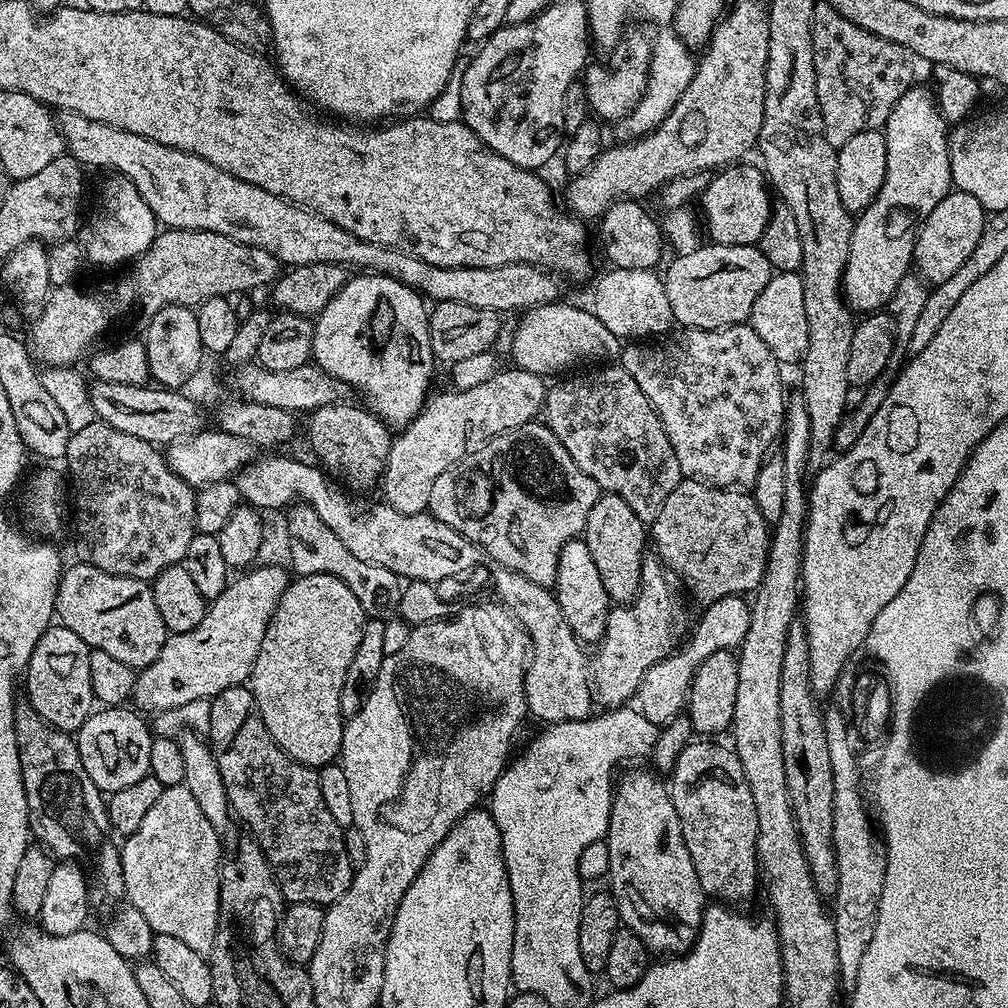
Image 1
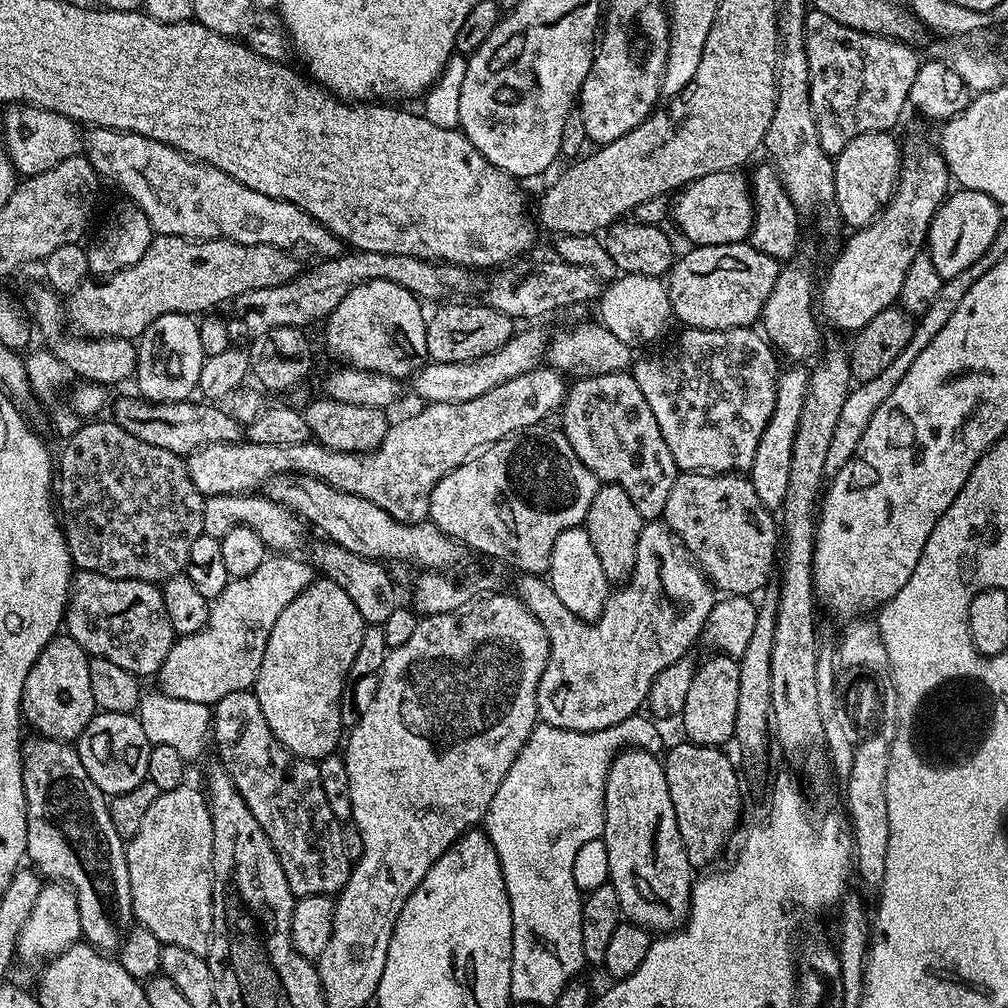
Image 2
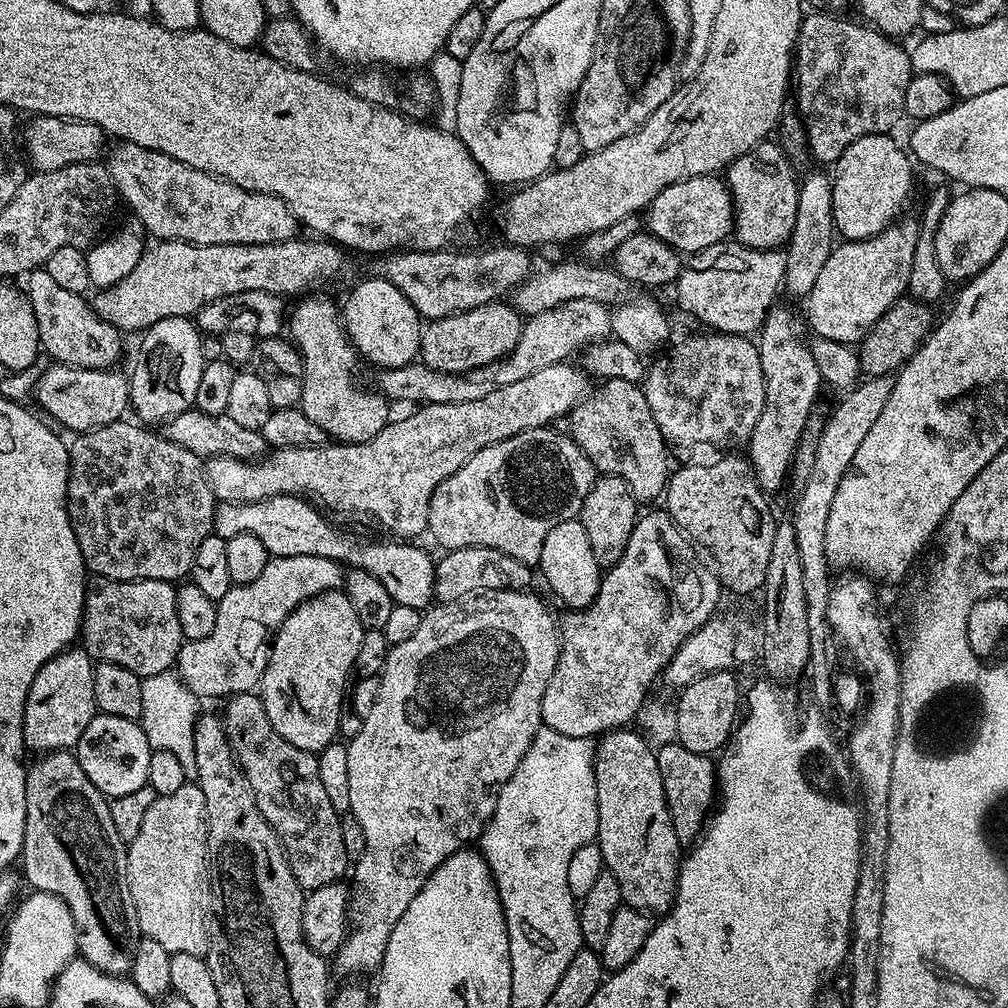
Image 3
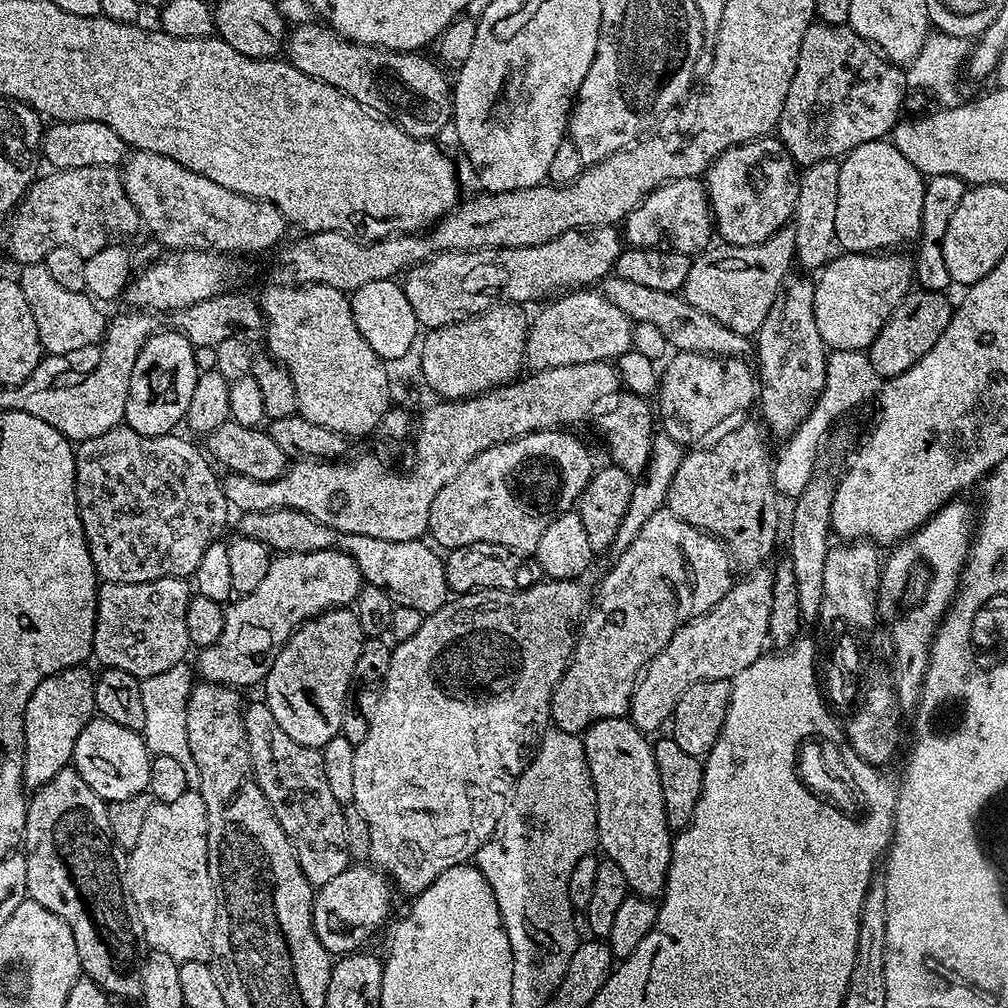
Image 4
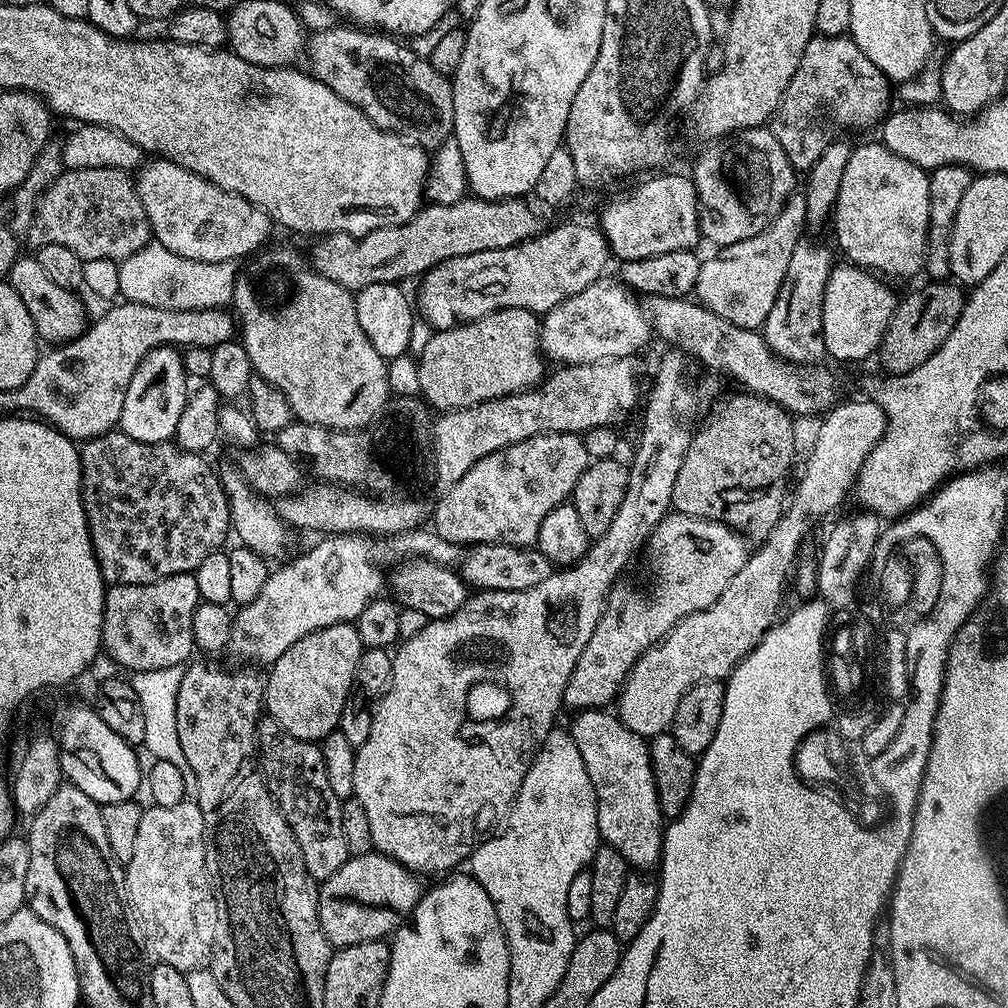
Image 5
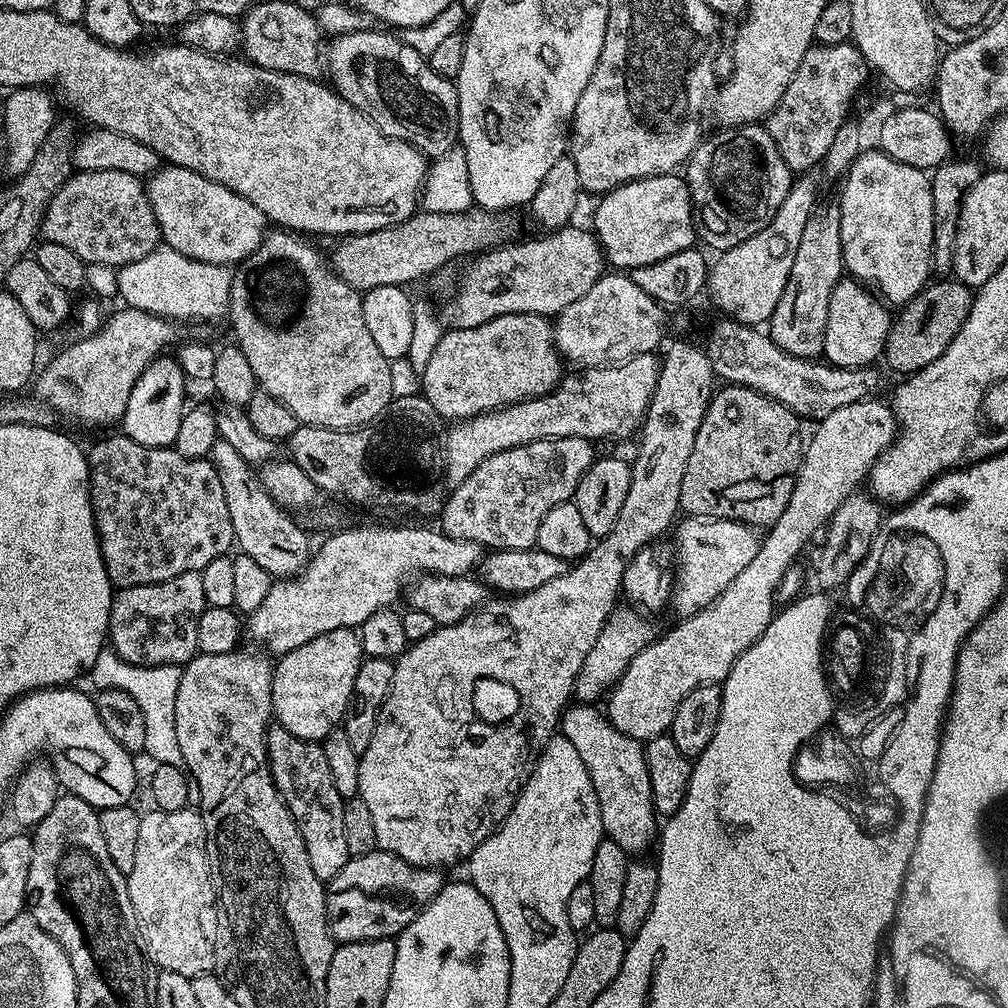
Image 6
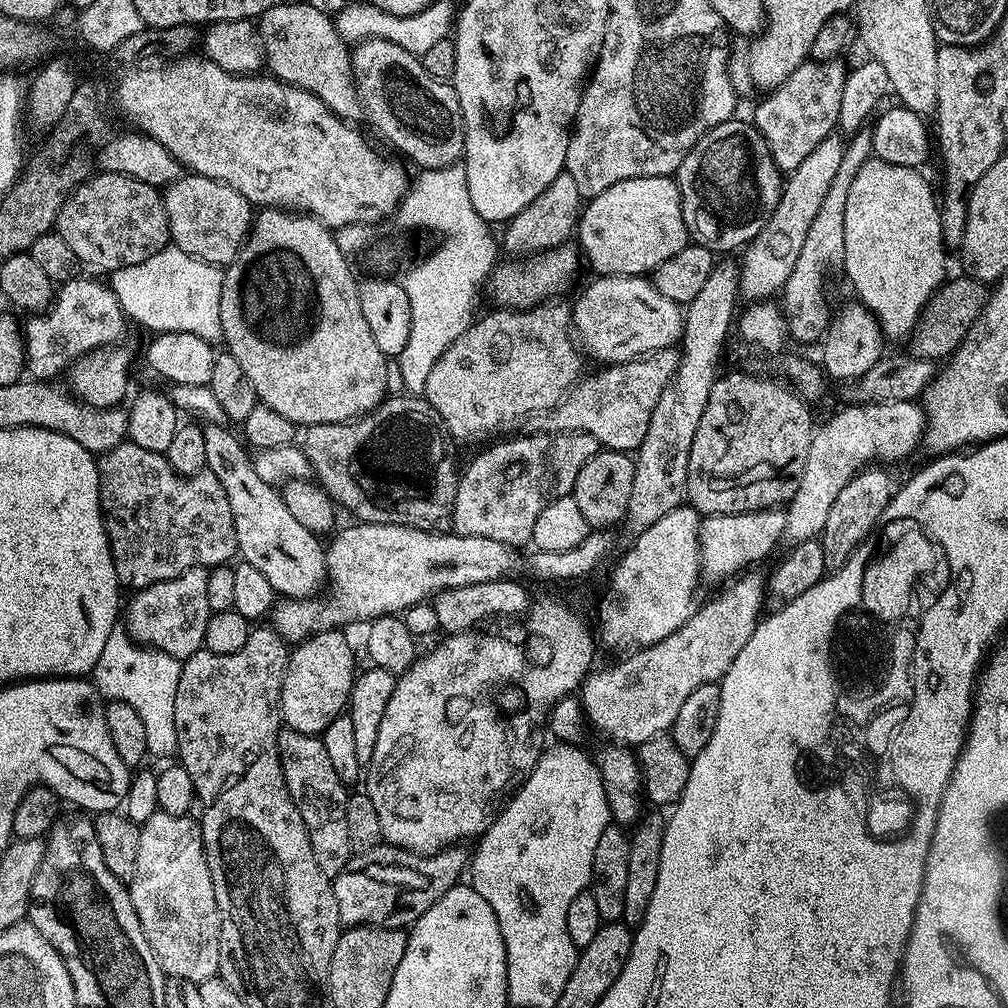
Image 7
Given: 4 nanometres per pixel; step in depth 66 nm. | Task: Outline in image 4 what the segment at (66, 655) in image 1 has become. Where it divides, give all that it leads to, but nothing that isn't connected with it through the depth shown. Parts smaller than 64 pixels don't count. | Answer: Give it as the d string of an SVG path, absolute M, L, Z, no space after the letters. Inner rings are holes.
M69 666L48 676L40 683L38 690L26 702L24 711L24 787L35 790L45 784L60 770L65 767L72 756L72 751L77 751L84 735L84 727L97 715L94 702L94 686L96 685L93 673L88 673L84 666Z

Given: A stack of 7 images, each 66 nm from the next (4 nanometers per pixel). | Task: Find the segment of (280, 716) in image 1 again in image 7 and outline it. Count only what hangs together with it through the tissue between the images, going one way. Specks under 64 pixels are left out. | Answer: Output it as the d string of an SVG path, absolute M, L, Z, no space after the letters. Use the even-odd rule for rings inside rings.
M340 630L320 632L317 636L299 641L291 649L280 687L280 714L287 727L302 734L320 736L326 726L330 726L330 722L334 722L334 718L338 718L347 709L348 696L352 692L352 683L356 681L358 667L356 668L356 656L352 653L352 644L344 634Z

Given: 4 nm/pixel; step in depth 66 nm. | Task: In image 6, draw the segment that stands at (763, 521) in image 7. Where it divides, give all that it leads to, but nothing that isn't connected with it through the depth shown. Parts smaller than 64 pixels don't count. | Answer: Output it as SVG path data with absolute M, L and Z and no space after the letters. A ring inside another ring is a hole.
M688 516L682 520L674 528L676 572L674 568L670 604L676 607L677 617L685 618L715 602L726 586L746 569L758 554L761 537L757 529L739 524L737 520L714 520L699 516Z

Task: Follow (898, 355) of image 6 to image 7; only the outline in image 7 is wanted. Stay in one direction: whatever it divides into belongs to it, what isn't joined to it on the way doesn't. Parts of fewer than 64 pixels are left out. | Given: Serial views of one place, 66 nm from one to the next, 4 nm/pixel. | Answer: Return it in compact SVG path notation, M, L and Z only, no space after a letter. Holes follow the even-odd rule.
M961 274L957 280L945 279L940 289L930 297L924 309L920 311L920 317L910 337L911 355L933 362L940 362L951 356L968 338L970 326L974 326L974 322L982 314L989 295L989 289L981 281L974 280L967 274Z

